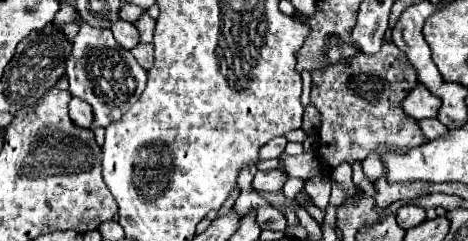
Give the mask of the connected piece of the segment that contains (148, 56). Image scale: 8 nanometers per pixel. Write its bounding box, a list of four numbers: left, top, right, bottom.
[132,44,154,70]

